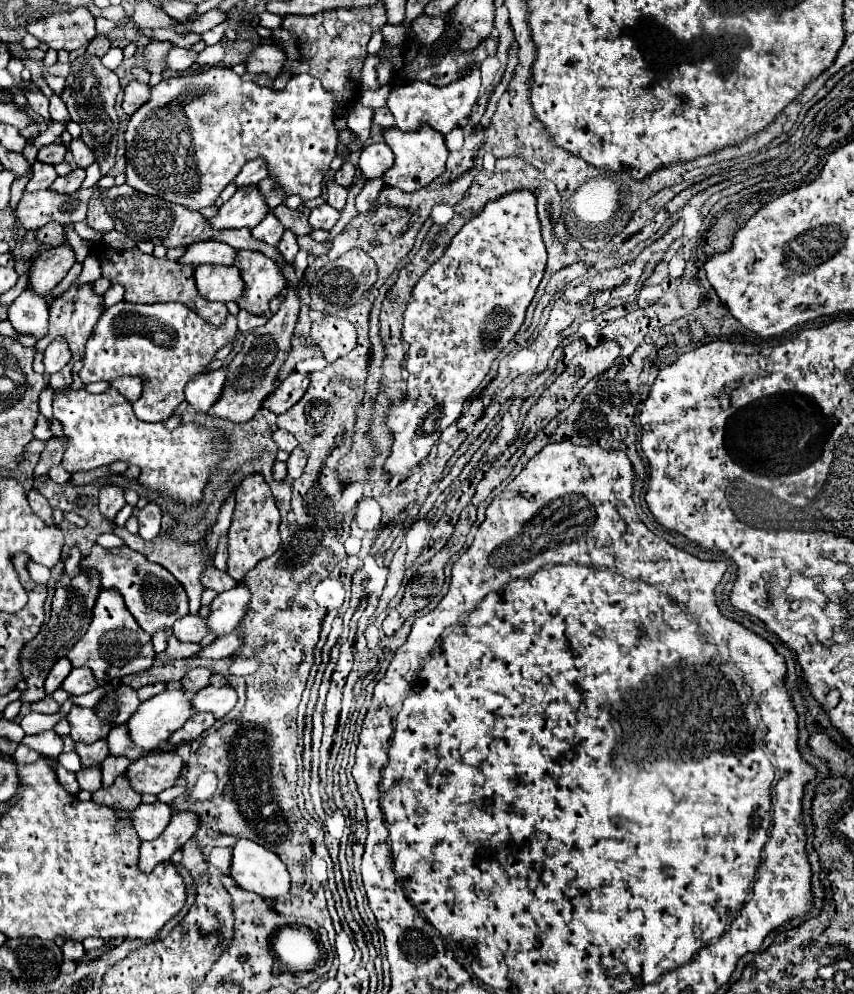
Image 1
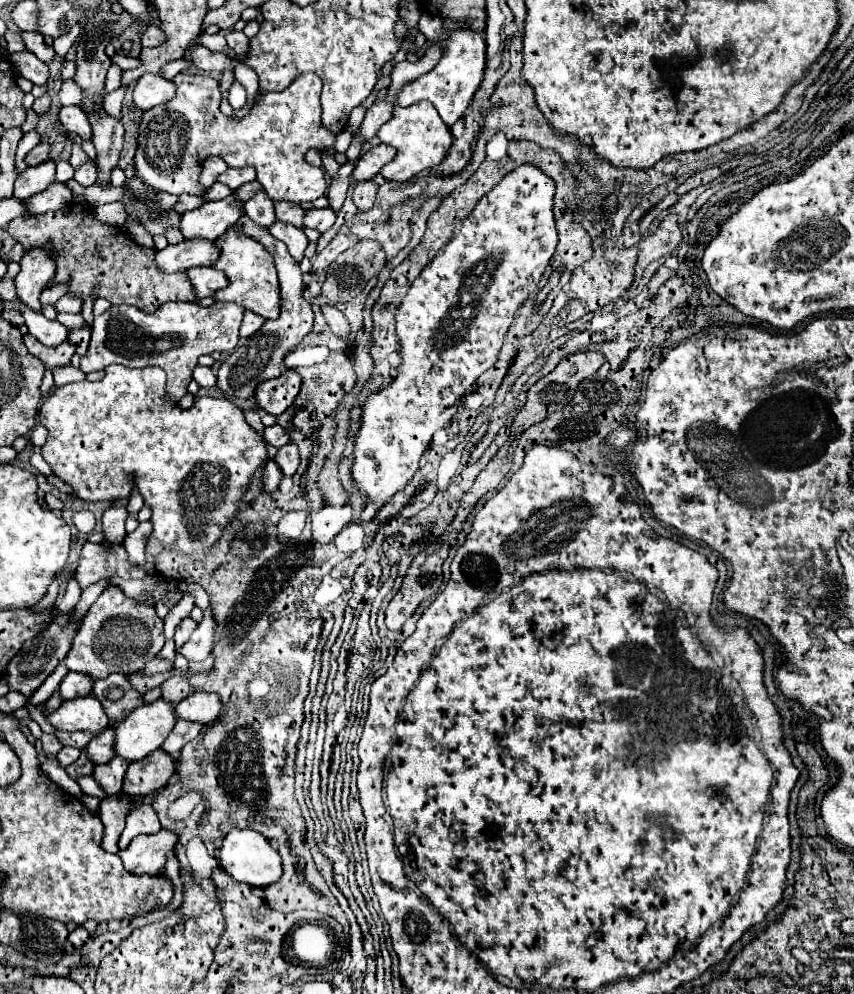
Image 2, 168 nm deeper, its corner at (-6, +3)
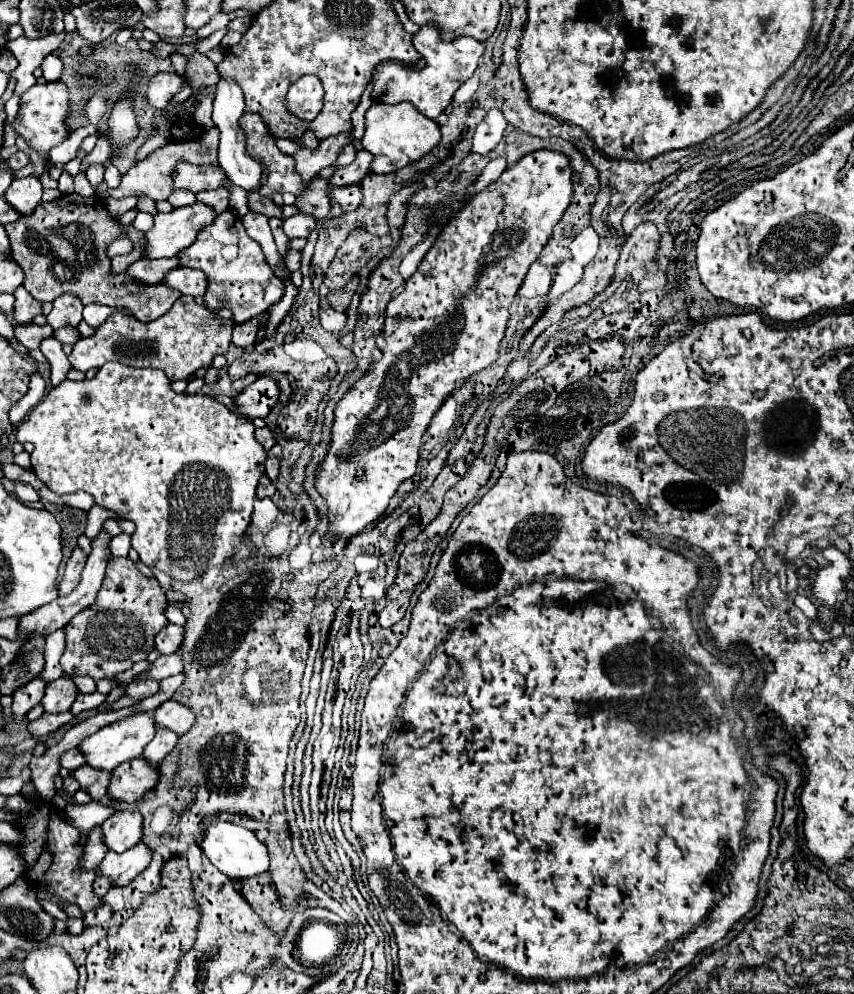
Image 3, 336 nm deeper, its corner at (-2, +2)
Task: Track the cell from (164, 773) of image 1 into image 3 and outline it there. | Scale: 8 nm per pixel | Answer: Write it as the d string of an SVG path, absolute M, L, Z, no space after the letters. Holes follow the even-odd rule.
M137 758L133 762L123 762L121 766L117 766L117 770L111 772L109 796L123 802L135 802L141 800L145 792L153 790L155 784L157 768L145 758Z

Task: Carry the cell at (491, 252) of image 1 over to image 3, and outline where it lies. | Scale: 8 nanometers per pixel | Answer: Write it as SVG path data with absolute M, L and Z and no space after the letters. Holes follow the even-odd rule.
M537 150L523 156L447 220L417 272L405 282L401 296L391 300L383 330L387 342L383 358L335 406L331 448L315 478L315 488L329 506L329 540L349 540L385 512L399 484L415 474L421 438L443 402L453 394L457 384L489 368L499 358L499 344L515 292L551 238L555 224L569 206L571 194L571 170L565 154Z

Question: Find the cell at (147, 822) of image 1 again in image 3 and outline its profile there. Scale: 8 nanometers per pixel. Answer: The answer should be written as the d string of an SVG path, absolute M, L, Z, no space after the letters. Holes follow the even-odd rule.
M115 812L111 818L107 818L103 824L103 838L105 844L115 852L125 852L137 842L141 842L143 836L143 816L141 812Z

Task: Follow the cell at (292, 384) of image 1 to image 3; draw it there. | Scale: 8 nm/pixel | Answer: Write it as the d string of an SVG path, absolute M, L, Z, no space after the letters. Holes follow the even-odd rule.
M261 376L235 398L235 404L243 416L265 418L265 414L269 414L269 410L273 410L273 406L277 404L279 394L281 390L277 386L277 380Z

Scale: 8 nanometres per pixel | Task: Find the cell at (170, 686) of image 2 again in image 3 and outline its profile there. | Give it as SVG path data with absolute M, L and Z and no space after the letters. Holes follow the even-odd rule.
M141 680L141 682L131 682L129 686L127 686L127 696L131 696L131 698L139 698L139 700L143 700L143 698L147 698L147 696L153 696L153 694L157 694L159 692L159 682L151 682L151 680Z

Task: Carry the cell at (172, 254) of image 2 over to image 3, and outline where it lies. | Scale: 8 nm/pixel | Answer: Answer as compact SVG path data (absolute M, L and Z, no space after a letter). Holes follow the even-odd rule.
M177 256L173 258L141 258L137 262L133 262L127 270L129 276L133 276L135 280L143 282L143 284L157 284L165 278L165 274L169 270L179 268L181 264L177 262Z

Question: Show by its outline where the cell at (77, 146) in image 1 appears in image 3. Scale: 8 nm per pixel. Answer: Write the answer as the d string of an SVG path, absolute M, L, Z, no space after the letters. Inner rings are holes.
M83 170L79 174L75 174L73 180L75 180L75 194L79 194L79 196L93 196L95 194L95 188L89 184Z

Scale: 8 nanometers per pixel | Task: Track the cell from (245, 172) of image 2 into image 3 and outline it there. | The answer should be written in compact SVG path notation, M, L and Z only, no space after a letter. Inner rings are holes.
M179 162L177 170L173 172L175 190L217 190L225 180L225 172L219 166L193 166L187 162Z

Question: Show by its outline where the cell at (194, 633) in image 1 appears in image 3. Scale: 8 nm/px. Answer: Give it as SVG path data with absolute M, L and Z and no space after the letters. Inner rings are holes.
M167 624L155 638L155 648L161 654L173 654L181 648L181 638L183 638L183 626L177 624Z

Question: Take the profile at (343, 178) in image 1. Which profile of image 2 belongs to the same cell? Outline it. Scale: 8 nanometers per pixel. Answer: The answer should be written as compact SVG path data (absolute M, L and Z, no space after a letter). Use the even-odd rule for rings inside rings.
M345 163L337 171L337 175L333 175L333 179L331 179L331 185L329 185L329 191L327 191L327 199L329 199L329 207L333 211L339 211L341 205L343 205L343 201L345 201L347 187L351 185L351 177L349 175L351 175L353 167L355 167L353 163Z

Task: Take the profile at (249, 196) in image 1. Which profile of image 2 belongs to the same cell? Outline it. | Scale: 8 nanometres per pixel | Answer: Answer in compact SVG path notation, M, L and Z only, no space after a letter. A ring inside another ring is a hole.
M233 195L221 199L221 201L207 201L205 205L185 211L181 215L179 231L185 239L211 239L215 241L225 229L243 215L243 205L237 205L237 199Z

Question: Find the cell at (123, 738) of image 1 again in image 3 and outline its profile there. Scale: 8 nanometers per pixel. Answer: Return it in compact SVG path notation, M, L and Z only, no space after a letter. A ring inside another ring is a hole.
M71 748L67 750L63 756L61 756L61 764L67 768L67 770L75 770L79 766L85 764L85 756L81 754L79 748Z

